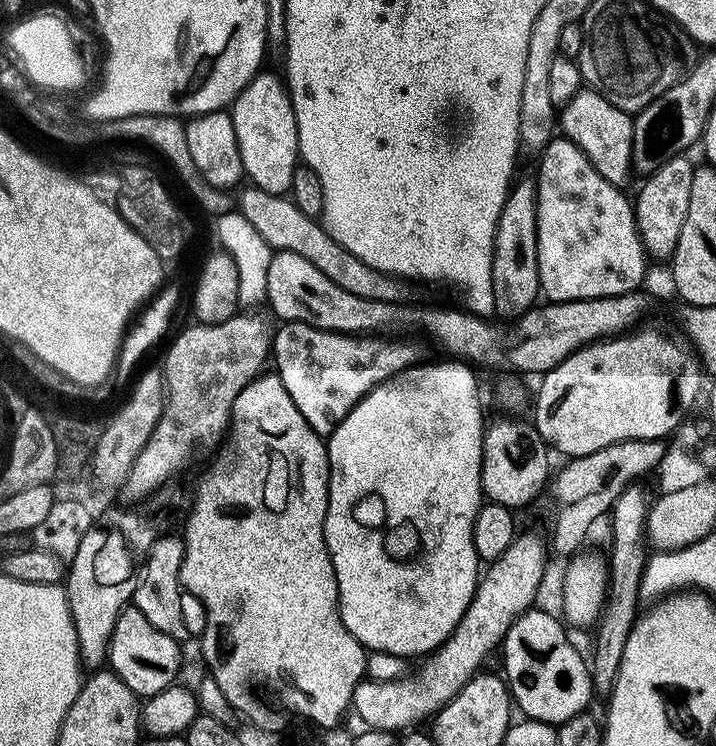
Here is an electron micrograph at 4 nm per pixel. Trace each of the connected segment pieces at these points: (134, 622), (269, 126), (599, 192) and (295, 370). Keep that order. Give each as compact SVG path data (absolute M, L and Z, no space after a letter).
M129 606L121 610L118 622L114 626L114 634L110 638L108 647L107 663L110 665L111 671L116 672L118 678L122 678L122 682L126 682L126 686L130 686L130 690L134 690L136 696L147 698L171 688L177 683L176 675L180 672L180 648L181 645L178 641L155 628L146 618L146 614L142 614L142 610Z
M267 70L261 71L232 101L230 115L245 177L271 196L285 195L291 189L292 175L300 156L296 115L285 81L271 76Z
M553 138L539 153L540 176L535 177L536 181L536 225L538 226L538 270L540 271L540 290L549 301L559 302L562 300L597 300L603 296L625 296L627 292L637 291L644 280L644 260L646 253L644 244L640 240L640 231L636 228L636 213L631 199L628 200L621 189L616 188L586 158L586 154L567 138Z
M295 322L279 326L276 337L273 335L270 340L274 360L276 356L275 375L279 376L282 386L290 390L294 406L302 410L302 418L314 426L340 424L371 388L413 367L418 360L406 345L379 340L376 334L327 332L325 328Z

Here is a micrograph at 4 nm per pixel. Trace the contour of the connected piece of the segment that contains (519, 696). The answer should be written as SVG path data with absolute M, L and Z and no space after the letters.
M536 611L523 612L504 635L503 675L515 707L519 711L521 708L527 719L559 726L574 718L574 714L585 711L588 703L594 700L592 674L589 661L585 657L583 660L579 650L572 645L569 629L550 613Z

